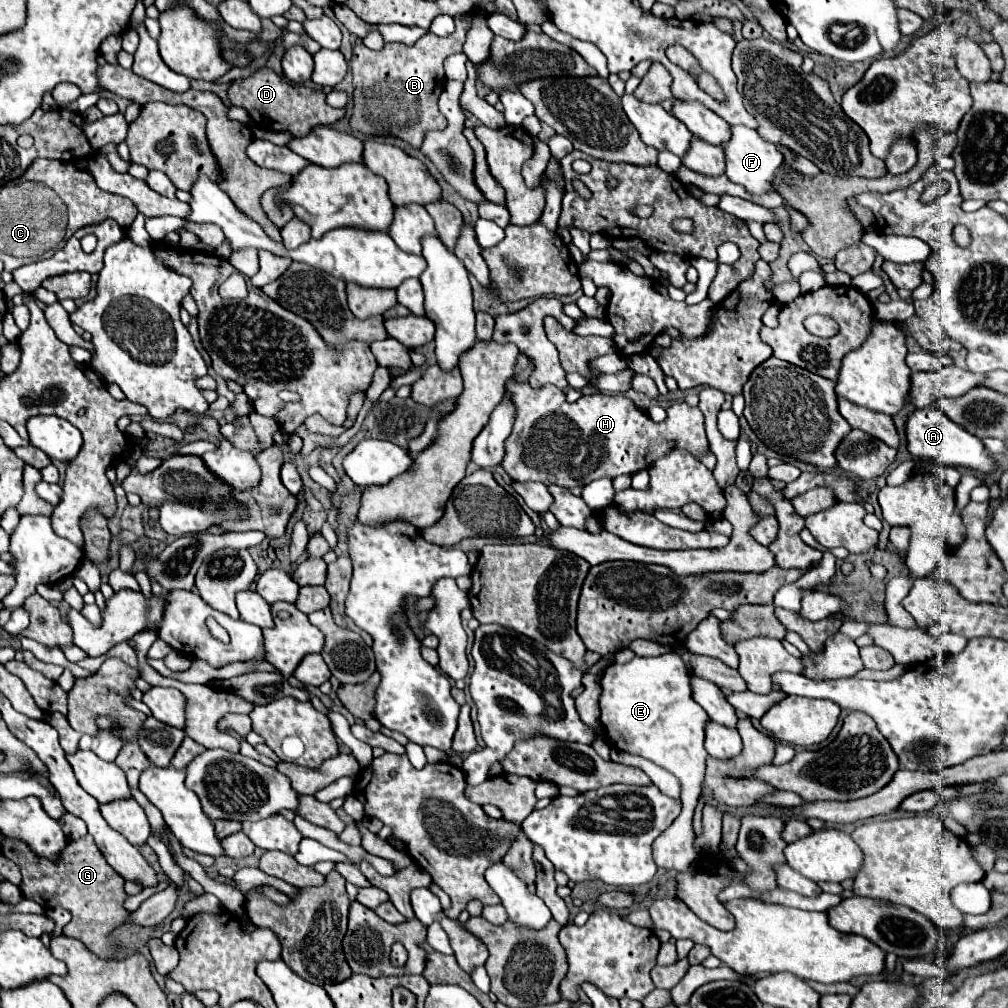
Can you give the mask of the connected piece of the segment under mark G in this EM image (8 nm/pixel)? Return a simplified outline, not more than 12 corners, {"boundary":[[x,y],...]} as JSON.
{"boundary":[[93,837],[59,861],[21,839],[1,853],[25,865],[25,899],[63,907],[65,935],[117,959],[111,931],[131,915],[123,877]]}

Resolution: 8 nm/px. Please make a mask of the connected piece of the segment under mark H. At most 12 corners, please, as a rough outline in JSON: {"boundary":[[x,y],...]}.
{"boundary":[[509,383],[501,465],[573,489],[709,453],[703,413]]}

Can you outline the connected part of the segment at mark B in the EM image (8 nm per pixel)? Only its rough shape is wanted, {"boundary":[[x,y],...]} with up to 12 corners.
{"boundary":[[473,13],[449,37],[371,51],[351,35],[353,115],[363,135],[413,149],[445,129],[443,59]]}

